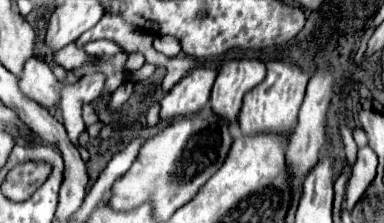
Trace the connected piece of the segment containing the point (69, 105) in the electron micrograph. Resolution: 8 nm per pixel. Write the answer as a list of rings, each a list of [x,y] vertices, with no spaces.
[[[52,66],[52,72],[62,86],[60,102],[58,102],[56,108],[62,116],[62,124],[68,132],[68,138],[72,140],[72,144],[78,144],[78,136],[86,128],[84,122],[82,122],[82,106],[86,102],[90,102],[90,98],[96,98],[100,94],[100,90],[104,86],[104,76],[102,74],[92,74],[92,76],[86,76],[82,80],[78,80],[76,84],[66,86],[64,84],[66,70],[62,66]]]

